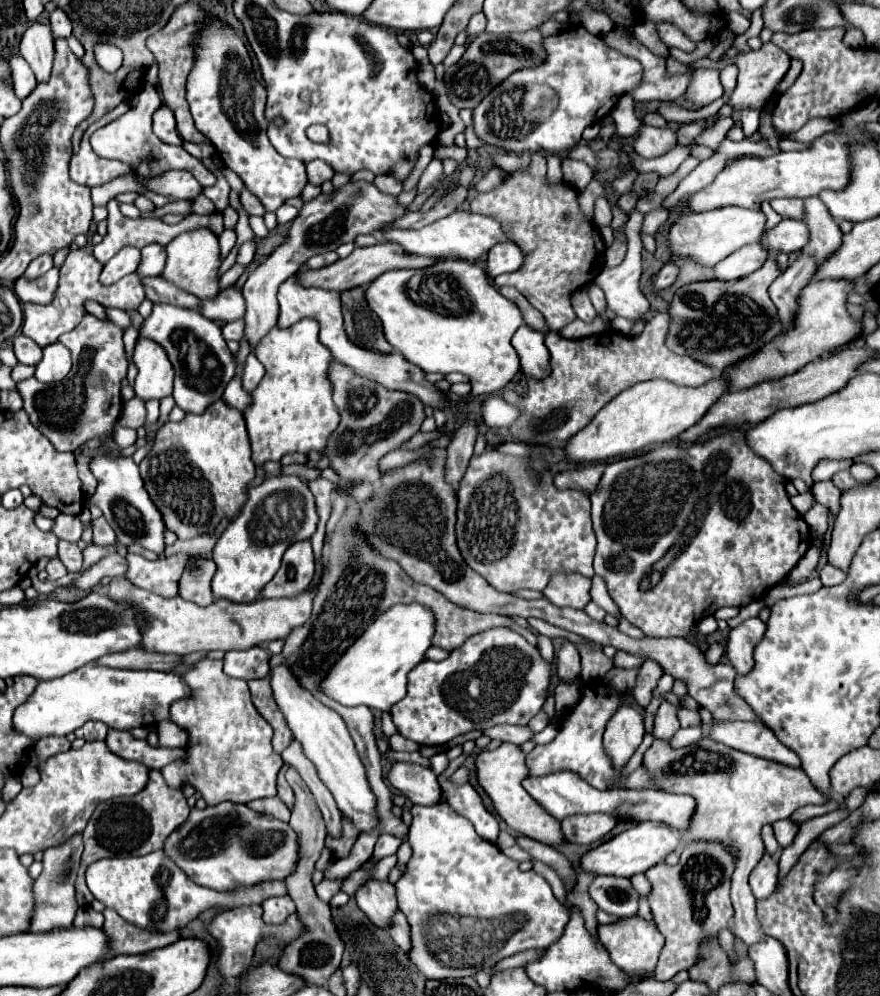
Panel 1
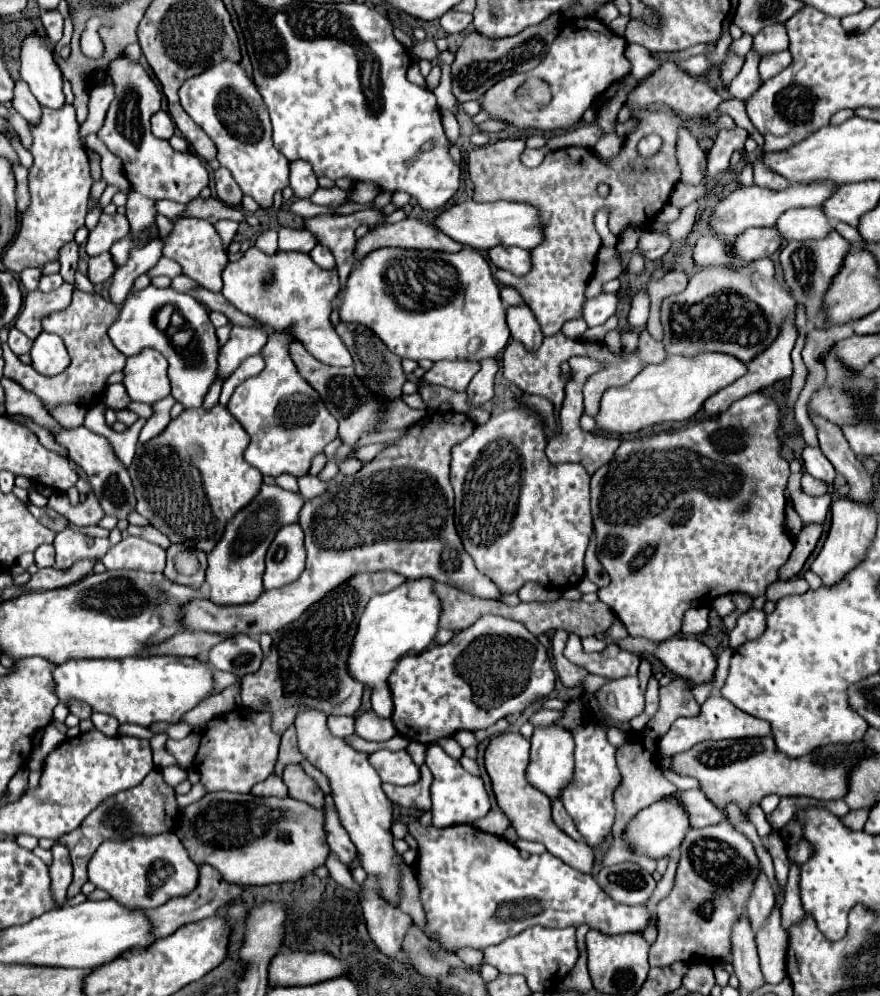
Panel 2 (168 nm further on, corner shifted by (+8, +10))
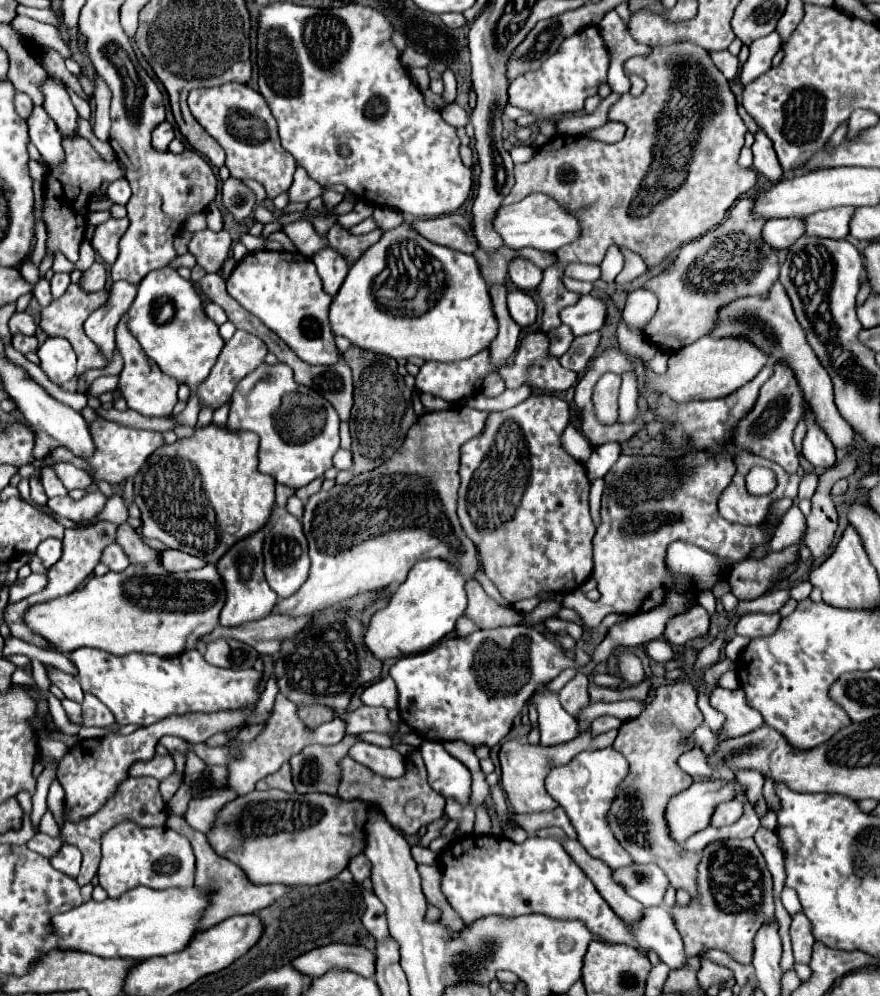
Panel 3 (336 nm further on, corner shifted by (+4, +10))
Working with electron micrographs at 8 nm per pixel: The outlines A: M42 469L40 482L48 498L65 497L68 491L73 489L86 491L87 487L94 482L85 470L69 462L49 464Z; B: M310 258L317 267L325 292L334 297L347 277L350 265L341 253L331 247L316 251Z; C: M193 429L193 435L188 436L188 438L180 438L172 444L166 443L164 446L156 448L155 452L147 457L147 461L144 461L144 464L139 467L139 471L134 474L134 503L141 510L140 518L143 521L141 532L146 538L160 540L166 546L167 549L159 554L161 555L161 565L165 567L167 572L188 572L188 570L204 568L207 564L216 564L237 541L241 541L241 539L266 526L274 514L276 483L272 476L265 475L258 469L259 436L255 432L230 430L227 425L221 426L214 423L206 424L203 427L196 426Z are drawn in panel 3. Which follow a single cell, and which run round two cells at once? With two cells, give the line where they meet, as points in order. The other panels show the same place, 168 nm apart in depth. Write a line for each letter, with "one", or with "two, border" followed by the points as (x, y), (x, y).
A: two, border (49, 465), (57, 478), (67, 491)
B: one
C: two, border (167, 549), (180, 549), (197, 555), (208, 563)

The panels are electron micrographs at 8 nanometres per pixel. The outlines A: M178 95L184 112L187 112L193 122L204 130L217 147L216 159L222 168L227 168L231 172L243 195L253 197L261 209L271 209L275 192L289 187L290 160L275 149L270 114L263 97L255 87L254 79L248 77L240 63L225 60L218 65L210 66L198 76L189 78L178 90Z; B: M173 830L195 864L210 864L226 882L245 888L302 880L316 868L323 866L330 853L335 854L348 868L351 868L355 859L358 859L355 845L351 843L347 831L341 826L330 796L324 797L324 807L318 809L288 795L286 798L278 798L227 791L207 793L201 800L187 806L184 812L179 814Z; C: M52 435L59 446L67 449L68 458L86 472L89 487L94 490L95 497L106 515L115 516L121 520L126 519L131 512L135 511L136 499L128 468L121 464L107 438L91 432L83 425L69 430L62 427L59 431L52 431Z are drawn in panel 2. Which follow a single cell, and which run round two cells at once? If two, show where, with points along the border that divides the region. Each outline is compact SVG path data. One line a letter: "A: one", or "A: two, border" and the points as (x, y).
A: one
B: two, border (324, 807), (323, 827), (330, 852)
C: one

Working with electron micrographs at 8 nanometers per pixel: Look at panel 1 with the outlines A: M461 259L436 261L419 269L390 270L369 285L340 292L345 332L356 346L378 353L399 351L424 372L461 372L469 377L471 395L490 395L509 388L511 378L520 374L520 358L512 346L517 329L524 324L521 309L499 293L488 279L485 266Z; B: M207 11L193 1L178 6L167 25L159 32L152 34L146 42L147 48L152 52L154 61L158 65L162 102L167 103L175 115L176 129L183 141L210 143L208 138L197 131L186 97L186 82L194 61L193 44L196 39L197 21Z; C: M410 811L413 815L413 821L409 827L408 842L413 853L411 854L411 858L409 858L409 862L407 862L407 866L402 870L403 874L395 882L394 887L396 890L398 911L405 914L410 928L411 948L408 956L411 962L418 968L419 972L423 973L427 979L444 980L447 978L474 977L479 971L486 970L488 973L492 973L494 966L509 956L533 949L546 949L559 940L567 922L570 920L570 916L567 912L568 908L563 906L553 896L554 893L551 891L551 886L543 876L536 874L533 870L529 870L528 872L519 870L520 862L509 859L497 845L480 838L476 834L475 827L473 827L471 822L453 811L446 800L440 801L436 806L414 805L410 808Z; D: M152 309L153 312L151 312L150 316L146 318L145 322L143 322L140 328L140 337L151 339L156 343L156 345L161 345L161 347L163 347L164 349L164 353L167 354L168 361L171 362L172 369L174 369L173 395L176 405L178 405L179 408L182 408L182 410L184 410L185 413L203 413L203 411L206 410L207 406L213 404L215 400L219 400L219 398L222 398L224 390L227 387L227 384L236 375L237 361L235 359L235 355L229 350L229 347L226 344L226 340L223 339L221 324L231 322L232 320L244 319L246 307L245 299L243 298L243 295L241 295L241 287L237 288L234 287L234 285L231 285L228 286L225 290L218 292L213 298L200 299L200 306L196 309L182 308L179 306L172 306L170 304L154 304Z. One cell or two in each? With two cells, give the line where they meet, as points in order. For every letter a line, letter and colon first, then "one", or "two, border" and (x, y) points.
A: two, border (368, 285), (363, 290), (363, 296), (369, 308), (379, 319), (383, 336), (394, 350)
B: one
C: one
D: two, border (195, 311), (208, 318), (220, 324)

